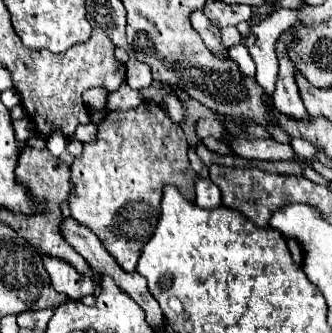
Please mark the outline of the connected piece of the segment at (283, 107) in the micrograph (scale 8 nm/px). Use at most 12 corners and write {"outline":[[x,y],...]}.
{"outline":[[284,32],[276,44],[280,72],[274,106],[280,114],[308,120],[286,50],[292,38]]}

